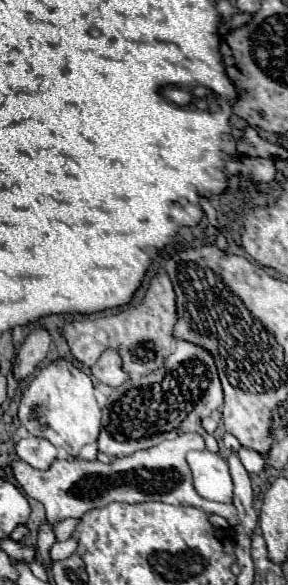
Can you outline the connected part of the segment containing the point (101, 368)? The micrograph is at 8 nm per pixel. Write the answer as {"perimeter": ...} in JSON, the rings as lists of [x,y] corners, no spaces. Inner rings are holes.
{"perimeter":[[[104,351],[102,357],[90,367],[92,375],[104,383],[104,385],[110,385],[110,387],[120,387],[128,375],[122,371],[122,367],[118,367],[118,353],[116,351]]]}

